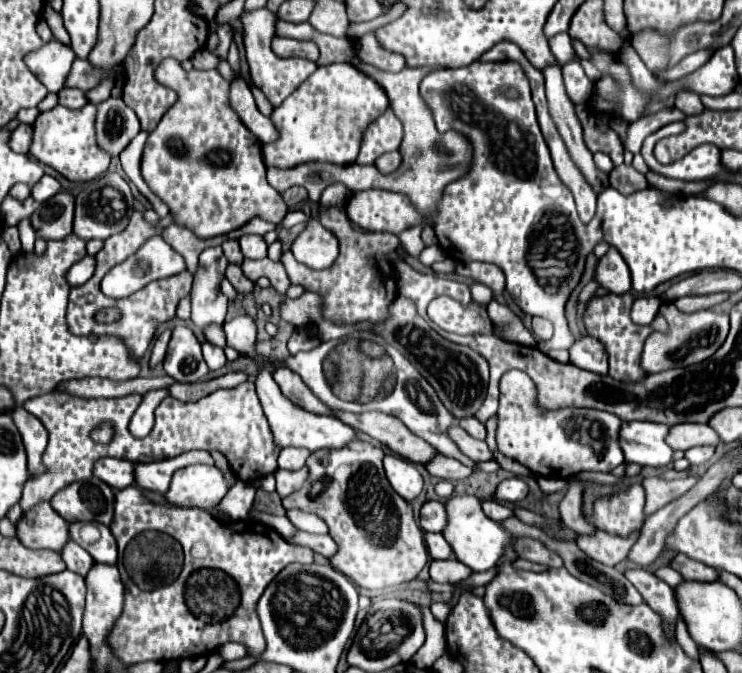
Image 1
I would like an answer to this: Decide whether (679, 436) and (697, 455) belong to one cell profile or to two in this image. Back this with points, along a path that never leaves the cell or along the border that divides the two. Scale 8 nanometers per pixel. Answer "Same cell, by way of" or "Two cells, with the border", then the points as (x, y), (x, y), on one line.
Two cells, with the border (685, 452), (688, 449), (702, 445), (713, 445), (717, 448)

